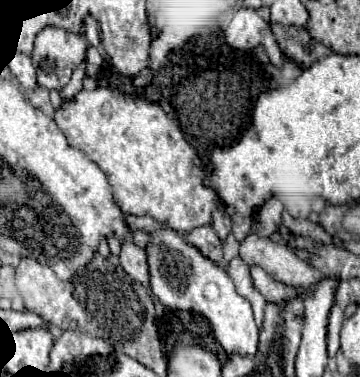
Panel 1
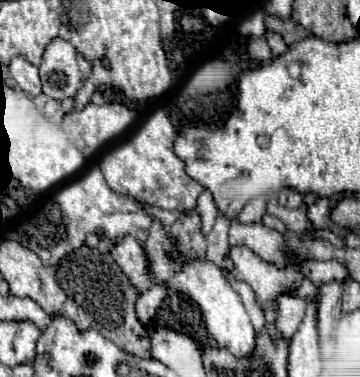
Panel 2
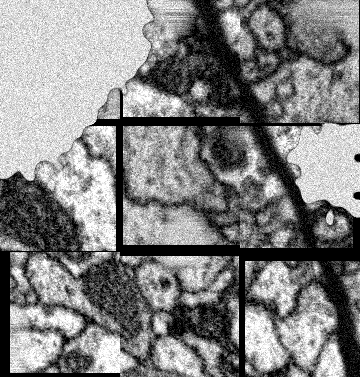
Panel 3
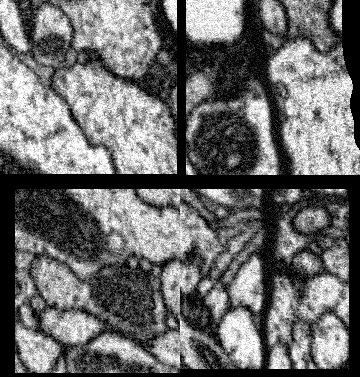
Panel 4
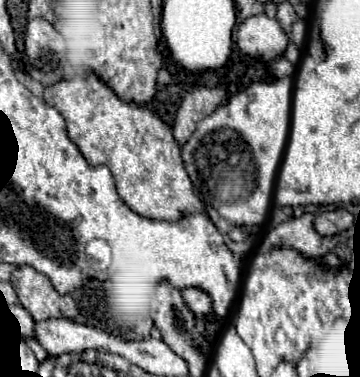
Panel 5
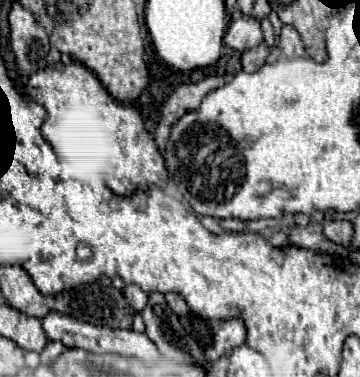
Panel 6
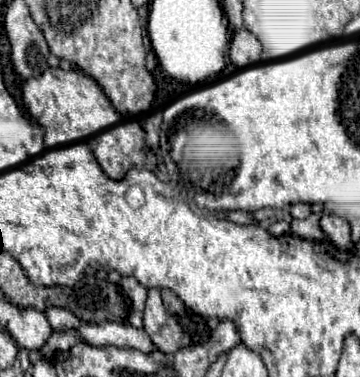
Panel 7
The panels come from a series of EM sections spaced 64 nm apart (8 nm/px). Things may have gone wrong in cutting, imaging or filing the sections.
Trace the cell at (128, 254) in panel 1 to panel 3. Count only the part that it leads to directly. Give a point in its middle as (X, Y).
(157, 284)

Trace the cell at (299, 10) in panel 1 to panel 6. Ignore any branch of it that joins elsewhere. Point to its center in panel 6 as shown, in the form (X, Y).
(290, 40)

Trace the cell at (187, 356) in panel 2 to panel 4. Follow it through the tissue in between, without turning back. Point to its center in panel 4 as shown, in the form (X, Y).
(174, 348)

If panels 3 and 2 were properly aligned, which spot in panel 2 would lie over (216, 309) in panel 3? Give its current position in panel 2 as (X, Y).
(194, 299)

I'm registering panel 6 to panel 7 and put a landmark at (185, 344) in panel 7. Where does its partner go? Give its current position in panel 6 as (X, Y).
(187, 349)

